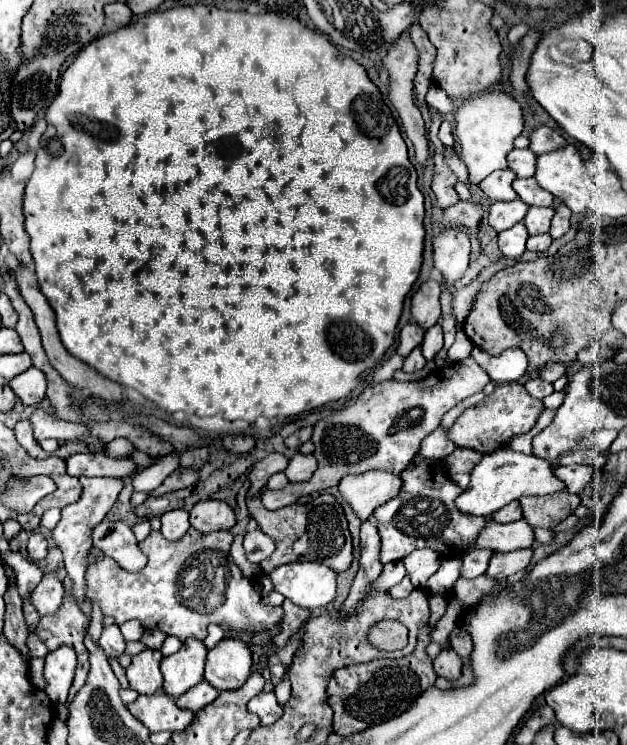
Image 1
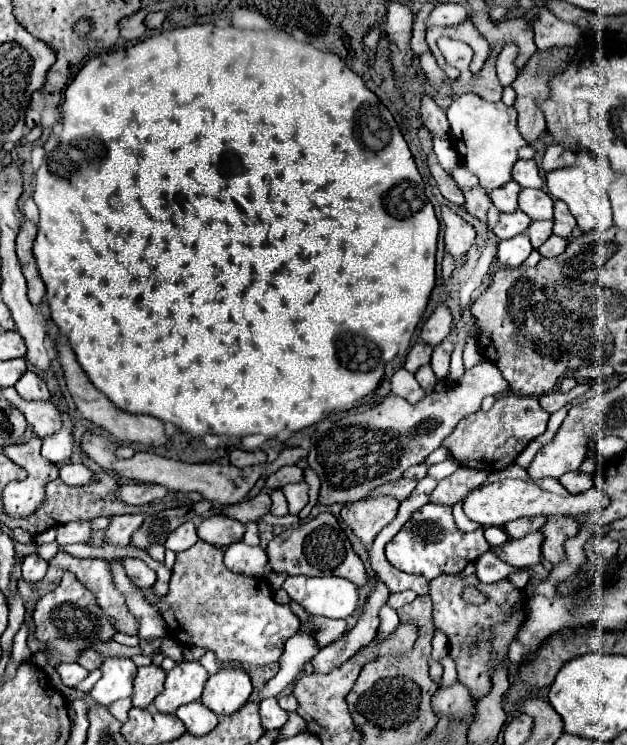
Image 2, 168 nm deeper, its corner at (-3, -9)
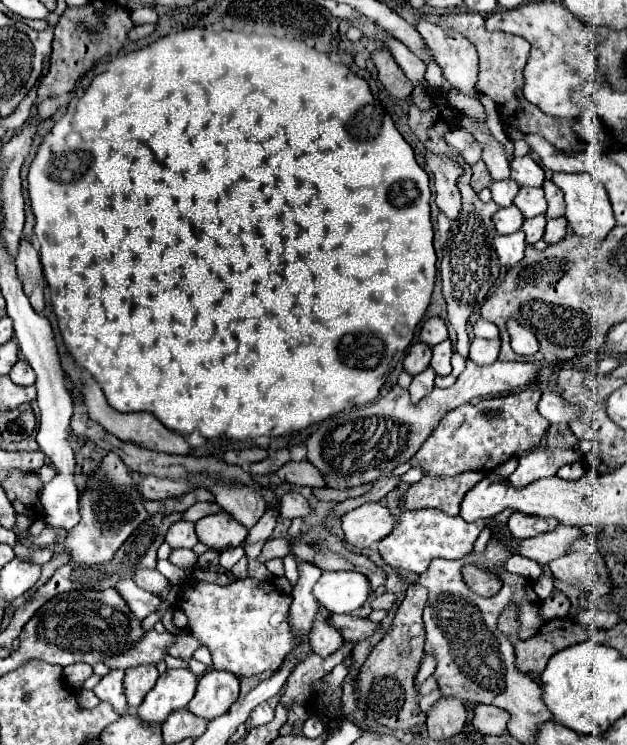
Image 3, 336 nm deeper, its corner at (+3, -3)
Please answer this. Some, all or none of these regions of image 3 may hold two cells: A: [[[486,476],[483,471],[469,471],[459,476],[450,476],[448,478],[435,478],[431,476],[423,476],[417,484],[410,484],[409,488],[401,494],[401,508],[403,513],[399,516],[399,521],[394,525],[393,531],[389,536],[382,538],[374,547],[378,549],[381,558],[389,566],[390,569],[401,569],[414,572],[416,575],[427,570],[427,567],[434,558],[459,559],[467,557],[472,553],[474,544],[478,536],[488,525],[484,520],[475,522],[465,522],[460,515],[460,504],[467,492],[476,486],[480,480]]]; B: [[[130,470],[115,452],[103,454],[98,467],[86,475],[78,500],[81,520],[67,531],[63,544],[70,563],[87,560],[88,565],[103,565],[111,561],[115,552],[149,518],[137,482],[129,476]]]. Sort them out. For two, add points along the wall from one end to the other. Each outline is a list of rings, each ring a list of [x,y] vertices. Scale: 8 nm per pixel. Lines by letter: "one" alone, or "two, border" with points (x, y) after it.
A: two, border (404, 511), (431, 507), (440, 509), (448, 515), (459, 515)
B: one

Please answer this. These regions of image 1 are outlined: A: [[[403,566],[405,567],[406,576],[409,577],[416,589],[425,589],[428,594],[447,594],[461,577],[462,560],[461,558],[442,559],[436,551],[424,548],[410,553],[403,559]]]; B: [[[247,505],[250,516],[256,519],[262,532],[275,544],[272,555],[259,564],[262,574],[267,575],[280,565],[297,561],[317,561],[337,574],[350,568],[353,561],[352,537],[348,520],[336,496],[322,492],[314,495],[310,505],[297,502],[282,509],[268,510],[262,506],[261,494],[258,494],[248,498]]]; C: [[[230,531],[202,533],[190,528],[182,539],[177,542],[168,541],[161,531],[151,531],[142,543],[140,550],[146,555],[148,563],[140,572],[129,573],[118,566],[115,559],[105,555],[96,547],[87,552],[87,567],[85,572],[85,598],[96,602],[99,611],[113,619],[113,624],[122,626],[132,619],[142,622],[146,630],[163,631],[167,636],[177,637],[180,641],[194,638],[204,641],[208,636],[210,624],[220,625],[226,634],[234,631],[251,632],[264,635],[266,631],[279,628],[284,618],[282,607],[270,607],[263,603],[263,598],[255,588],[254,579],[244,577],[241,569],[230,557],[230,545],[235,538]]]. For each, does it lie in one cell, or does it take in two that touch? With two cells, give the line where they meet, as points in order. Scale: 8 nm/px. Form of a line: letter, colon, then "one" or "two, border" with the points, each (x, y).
A: two, border (442, 559), (437, 569), (427, 579), (425, 588)
B: one
C: one

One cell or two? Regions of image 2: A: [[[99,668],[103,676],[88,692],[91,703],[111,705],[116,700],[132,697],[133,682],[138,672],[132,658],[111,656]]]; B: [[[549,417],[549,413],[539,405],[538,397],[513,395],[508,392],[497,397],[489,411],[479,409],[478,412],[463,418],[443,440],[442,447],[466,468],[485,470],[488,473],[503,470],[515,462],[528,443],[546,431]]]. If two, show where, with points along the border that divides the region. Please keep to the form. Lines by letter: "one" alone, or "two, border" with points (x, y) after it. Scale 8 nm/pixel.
A: one
B: one

